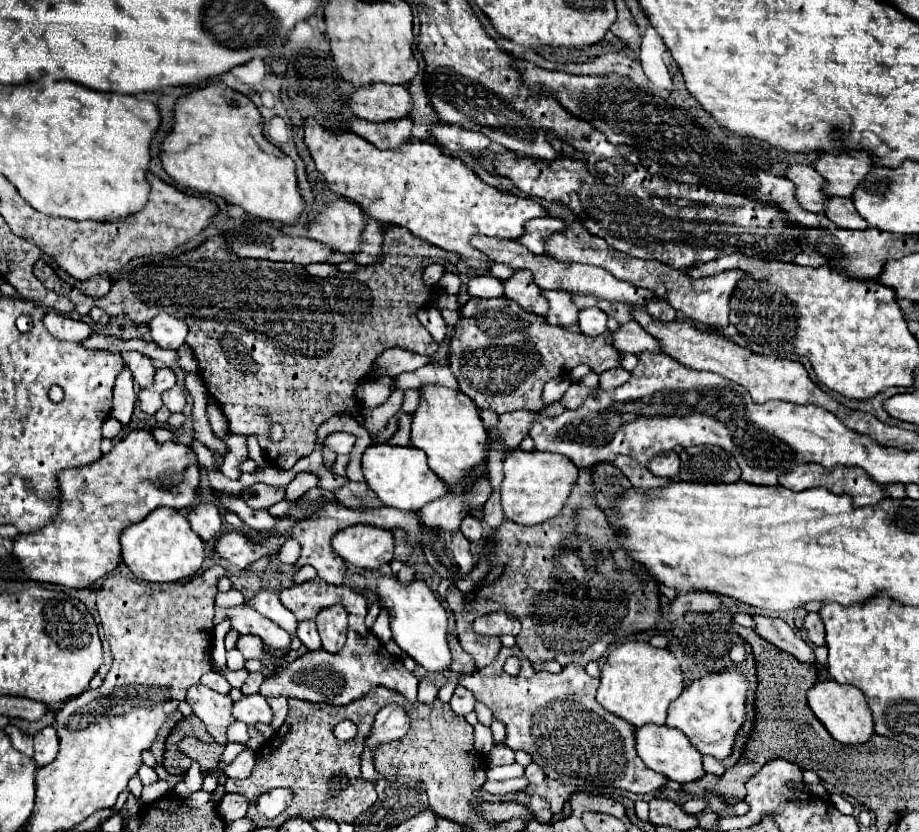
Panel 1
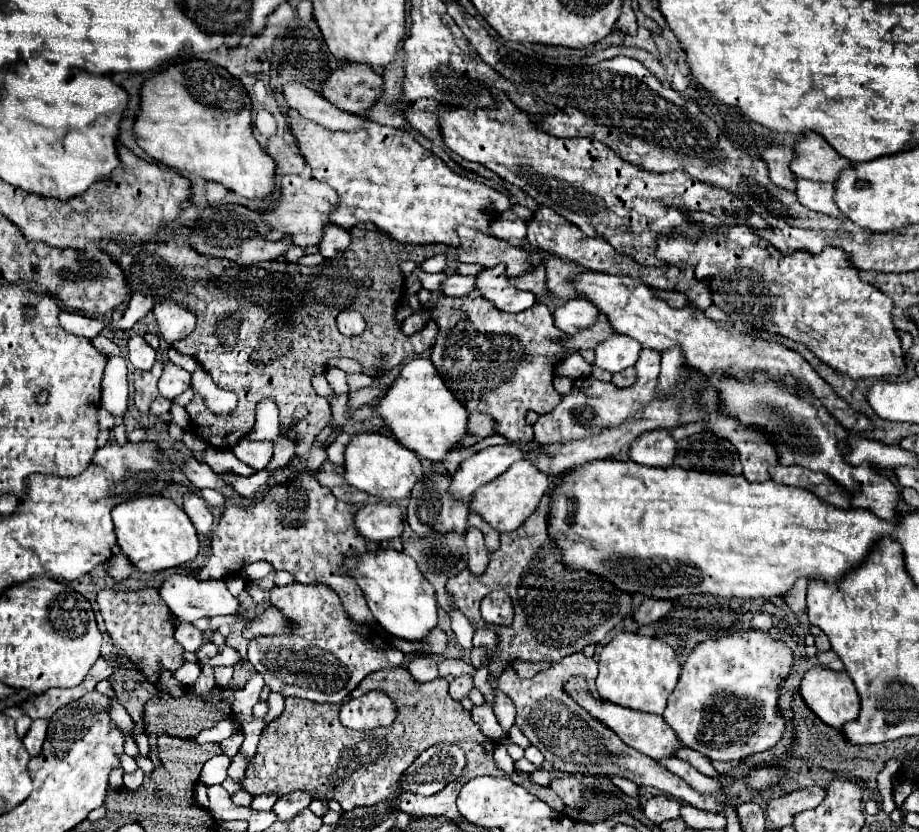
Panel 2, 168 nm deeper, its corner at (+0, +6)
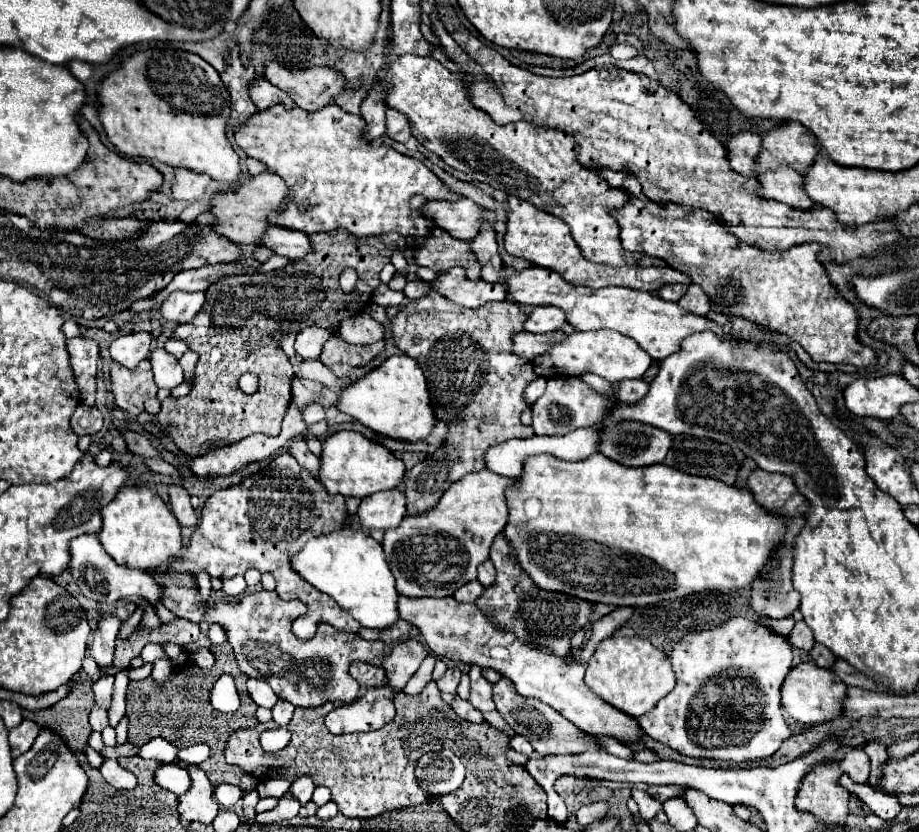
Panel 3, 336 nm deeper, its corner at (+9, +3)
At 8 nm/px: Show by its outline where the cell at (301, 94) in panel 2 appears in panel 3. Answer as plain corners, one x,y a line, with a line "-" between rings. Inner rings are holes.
255,79
249,83
249,97
257,105
257,109
267,109
277,103
293,107
293,101
289,99
289,95
265,79

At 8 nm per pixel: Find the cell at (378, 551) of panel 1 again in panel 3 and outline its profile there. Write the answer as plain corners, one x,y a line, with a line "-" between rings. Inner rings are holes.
399,489
369,495
361,501
357,515
365,529
387,531
399,527
401,519
407,515
407,497

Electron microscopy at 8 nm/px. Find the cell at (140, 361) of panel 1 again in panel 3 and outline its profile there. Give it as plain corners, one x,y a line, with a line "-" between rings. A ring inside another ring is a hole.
139,331
117,337
111,343
109,351
113,361
121,363
127,369
133,369
139,361
149,357
149,347
151,347
151,335
147,331

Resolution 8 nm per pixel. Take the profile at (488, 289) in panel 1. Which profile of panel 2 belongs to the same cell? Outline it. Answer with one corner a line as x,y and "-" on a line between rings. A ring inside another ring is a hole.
452,274
446,278
446,282
440,286
440,290
448,296
466,296
468,292
472,292
476,280
472,280
472,276
462,276
462,274

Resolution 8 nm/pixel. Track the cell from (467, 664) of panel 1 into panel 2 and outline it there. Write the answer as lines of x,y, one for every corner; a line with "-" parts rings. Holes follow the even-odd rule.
434,628
434,630
428,634
428,638
426,638
424,642
432,644
432,646
434,646
434,652
438,652
438,654
442,654
442,652
446,650
446,646
448,646
446,632
444,632
444,630
440,630
440,628

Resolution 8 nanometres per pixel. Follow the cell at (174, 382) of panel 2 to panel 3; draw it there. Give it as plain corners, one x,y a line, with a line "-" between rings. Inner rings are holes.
163,347
153,349
149,361
153,365
157,387
173,389
173,387
177,387
183,381
183,367
181,367
179,359
169,355

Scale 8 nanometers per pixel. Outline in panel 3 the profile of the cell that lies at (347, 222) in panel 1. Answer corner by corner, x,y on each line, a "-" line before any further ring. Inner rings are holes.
263,171
247,181
241,181
239,185
235,185
233,189
229,189
225,193
217,191
211,199
209,209
207,209
211,215
215,215
215,223
211,225
213,231
227,237
235,245
257,247
259,237
269,227
267,215
271,211
277,211
277,213
283,211
283,201
287,199
287,191
289,189
287,189
285,181
279,175
273,175
269,171

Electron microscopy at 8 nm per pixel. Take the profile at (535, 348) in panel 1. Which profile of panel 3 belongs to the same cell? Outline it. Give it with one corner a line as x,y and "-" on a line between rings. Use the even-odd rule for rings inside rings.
435,291
407,303
391,319
391,333
393,333
395,345
403,353
419,361
427,379
435,417
449,425
449,433
443,439
441,449
427,455
427,459
417,463
413,469
405,471
405,495
407,495
409,515
429,511
451,483
455,483
467,473
485,469
483,455
489,447
505,443
507,439
525,439
533,435
533,431
523,431
523,423
519,421
521,411
527,407
523,401
523,389
527,387
527,383
535,379
533,363
509,351
511,335
515,331
523,331
525,319
527,315
521,313
521,309
511,301
487,303
479,309
467,309
467,307
459,307
457,303
451,303
449,299
443,299

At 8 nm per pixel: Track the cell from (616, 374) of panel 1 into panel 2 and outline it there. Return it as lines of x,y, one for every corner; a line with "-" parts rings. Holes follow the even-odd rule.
626,368
624,372
612,374
612,384
616,384
616,386
632,386
634,380
636,380
634,368

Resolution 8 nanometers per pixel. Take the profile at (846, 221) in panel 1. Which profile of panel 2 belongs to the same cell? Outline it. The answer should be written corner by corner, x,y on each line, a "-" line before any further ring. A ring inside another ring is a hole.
796,180
796,196
800,204
814,212
822,212
834,218
844,216
840,208
836,208
834,202
834,186
824,182
812,182
812,180

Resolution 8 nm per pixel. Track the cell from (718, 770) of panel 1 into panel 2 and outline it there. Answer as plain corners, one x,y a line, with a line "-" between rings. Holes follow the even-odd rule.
680,748
676,756
682,758
682,760
686,760
686,762
690,762
690,764
692,764
698,772
702,772
704,776
716,776
716,768
712,766
712,760
708,760
708,758
702,756
700,752
690,750
690,748

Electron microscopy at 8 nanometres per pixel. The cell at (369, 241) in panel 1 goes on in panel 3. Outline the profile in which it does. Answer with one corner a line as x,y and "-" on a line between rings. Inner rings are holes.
267,227
267,239
263,239
263,247
271,249
277,255
299,259
309,251
309,239
301,231
291,231
285,227

